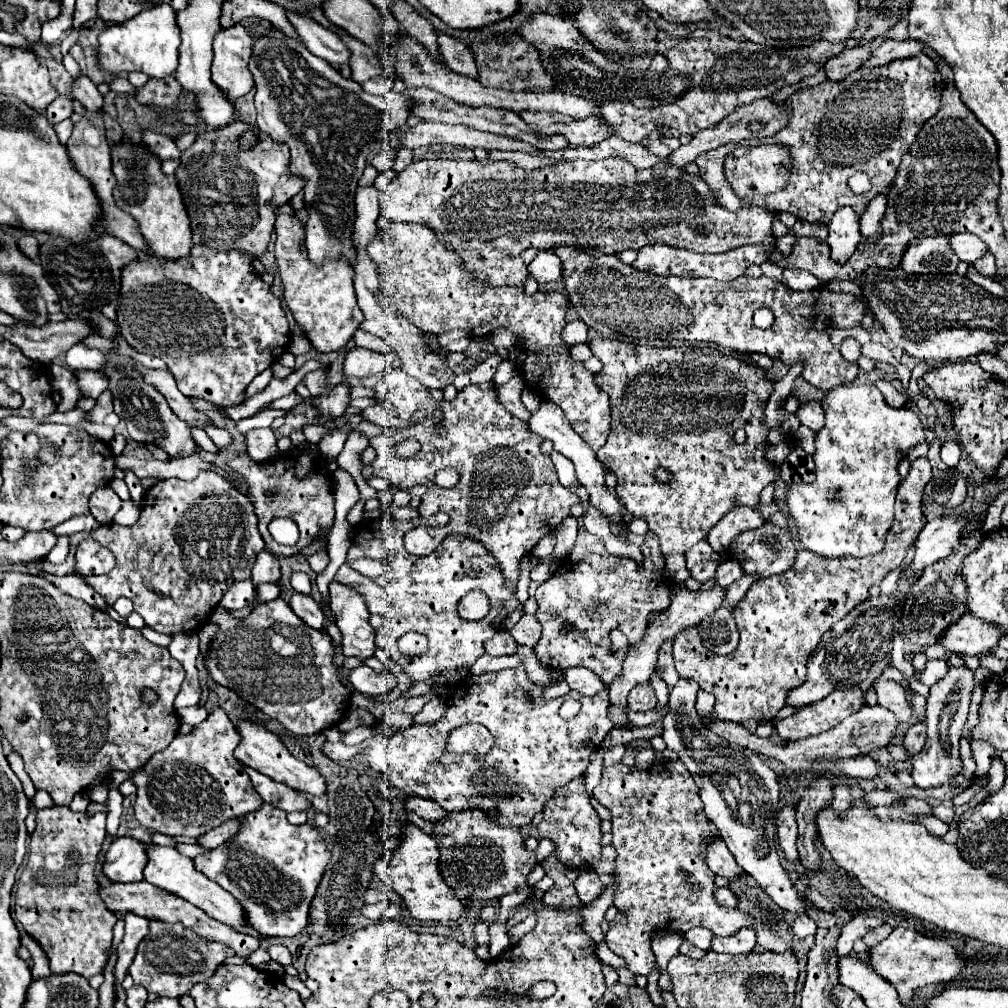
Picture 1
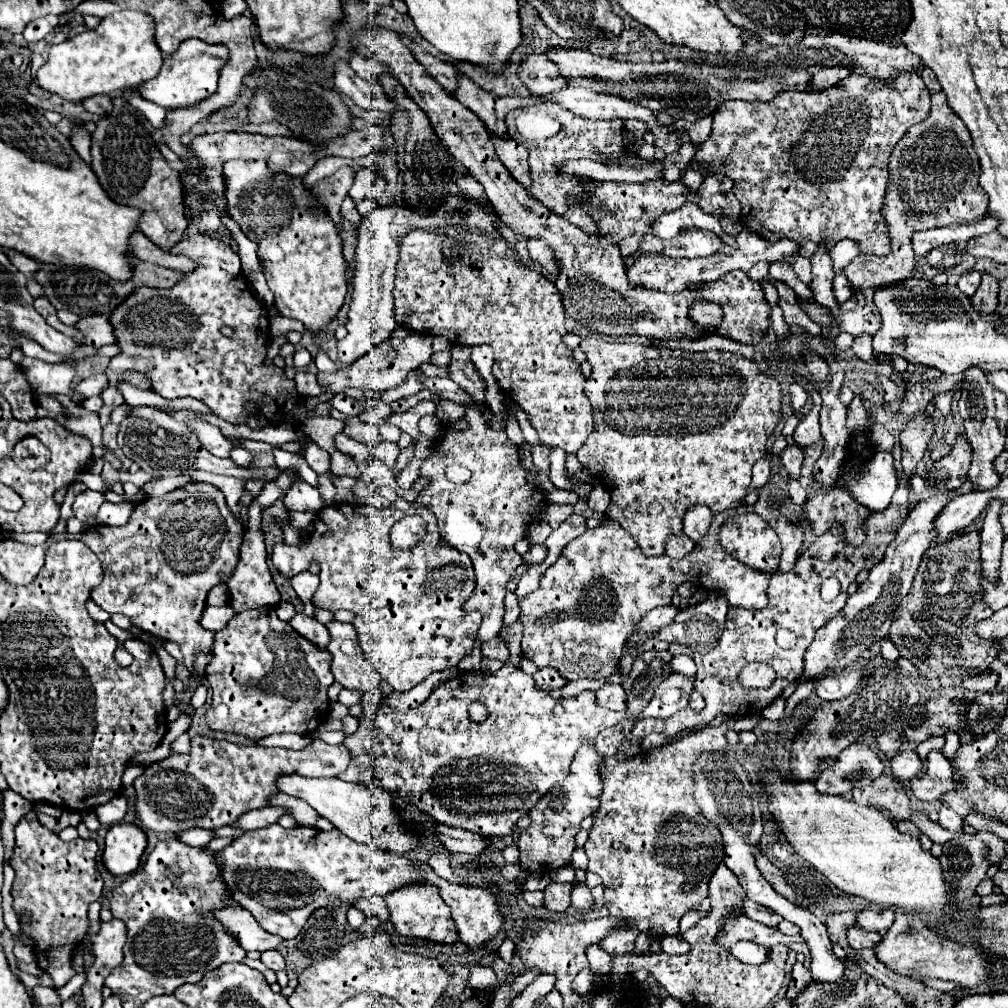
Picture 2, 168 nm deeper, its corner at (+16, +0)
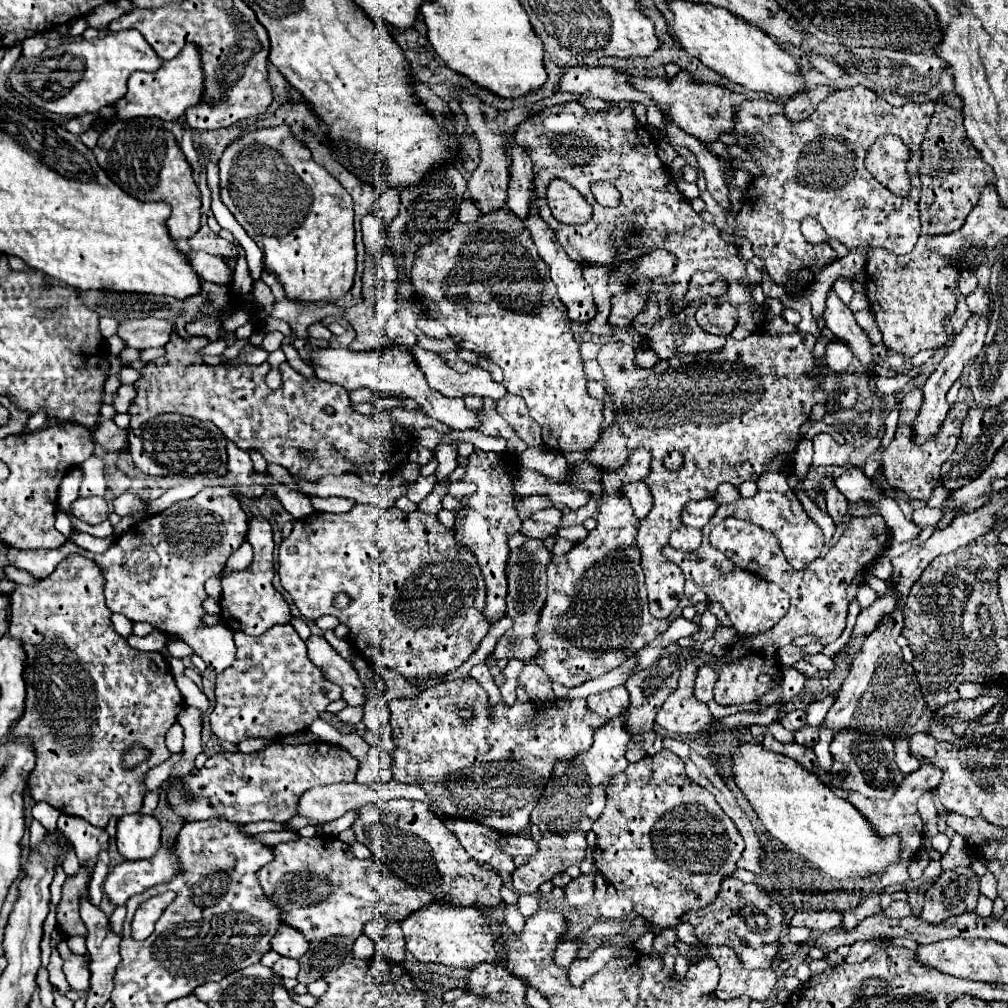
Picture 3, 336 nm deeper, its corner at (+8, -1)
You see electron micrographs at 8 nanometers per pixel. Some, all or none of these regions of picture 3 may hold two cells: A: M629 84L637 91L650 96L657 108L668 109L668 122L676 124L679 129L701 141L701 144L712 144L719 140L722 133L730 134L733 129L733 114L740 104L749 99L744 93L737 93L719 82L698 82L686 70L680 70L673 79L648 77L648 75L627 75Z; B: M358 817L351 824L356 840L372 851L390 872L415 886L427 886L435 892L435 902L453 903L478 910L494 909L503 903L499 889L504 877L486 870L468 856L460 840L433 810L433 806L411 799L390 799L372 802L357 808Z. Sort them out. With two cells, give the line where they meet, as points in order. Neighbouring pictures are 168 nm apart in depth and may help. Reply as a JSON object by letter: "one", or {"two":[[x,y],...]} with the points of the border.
{"A":"one","B":"one"}

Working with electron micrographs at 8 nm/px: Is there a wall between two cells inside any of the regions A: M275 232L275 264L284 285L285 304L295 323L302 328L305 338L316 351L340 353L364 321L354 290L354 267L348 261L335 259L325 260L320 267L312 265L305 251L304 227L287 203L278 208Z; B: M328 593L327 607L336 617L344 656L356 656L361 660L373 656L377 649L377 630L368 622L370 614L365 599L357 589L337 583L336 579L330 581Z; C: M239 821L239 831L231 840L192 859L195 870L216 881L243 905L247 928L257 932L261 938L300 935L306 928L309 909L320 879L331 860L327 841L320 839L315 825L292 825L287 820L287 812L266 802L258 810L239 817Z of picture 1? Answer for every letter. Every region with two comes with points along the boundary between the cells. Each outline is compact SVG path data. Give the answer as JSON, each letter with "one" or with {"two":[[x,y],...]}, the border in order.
{"A":"one","B":"one","C":"one"}

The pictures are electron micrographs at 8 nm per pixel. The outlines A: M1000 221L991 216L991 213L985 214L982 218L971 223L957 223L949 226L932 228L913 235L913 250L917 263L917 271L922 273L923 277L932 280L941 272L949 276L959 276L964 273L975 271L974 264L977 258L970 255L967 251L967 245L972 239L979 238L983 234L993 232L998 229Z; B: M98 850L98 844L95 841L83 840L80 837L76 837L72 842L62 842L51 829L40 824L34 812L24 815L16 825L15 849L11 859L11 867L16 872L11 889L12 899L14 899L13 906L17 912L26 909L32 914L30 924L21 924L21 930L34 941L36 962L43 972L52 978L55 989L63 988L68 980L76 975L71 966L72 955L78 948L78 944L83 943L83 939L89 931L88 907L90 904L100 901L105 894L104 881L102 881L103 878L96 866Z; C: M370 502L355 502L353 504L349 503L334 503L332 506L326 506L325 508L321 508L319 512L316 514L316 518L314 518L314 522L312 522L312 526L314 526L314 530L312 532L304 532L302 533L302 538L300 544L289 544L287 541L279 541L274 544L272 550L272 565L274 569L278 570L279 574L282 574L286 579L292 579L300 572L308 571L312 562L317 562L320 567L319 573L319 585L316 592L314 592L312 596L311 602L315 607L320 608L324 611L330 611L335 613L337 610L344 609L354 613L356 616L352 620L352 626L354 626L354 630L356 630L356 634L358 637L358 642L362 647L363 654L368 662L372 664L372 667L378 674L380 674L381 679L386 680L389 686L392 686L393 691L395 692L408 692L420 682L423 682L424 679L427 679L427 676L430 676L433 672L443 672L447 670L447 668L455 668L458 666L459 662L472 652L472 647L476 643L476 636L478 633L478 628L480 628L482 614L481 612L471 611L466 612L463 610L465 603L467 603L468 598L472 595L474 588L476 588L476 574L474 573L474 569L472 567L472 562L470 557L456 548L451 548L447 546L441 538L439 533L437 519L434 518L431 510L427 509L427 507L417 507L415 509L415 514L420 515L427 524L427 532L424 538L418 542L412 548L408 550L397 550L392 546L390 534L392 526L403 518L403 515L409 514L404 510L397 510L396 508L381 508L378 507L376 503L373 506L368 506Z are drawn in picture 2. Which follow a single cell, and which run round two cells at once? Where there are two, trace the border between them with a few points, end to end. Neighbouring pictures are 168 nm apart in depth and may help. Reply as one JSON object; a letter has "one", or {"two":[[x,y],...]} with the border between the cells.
{"A":"one","B":"one","C":"one"}

